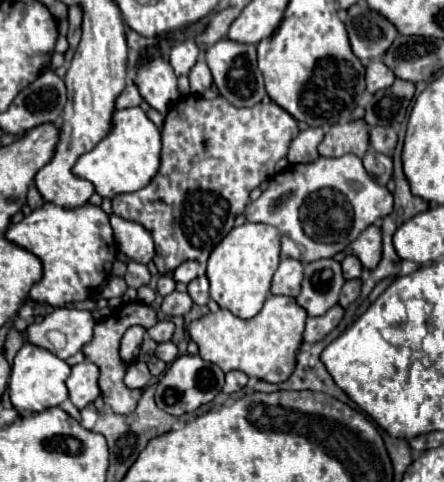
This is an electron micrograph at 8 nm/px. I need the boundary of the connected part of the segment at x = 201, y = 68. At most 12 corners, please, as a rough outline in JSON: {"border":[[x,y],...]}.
{"border":[[203,57],[191,69],[191,93],[201,95],[213,77]]}

